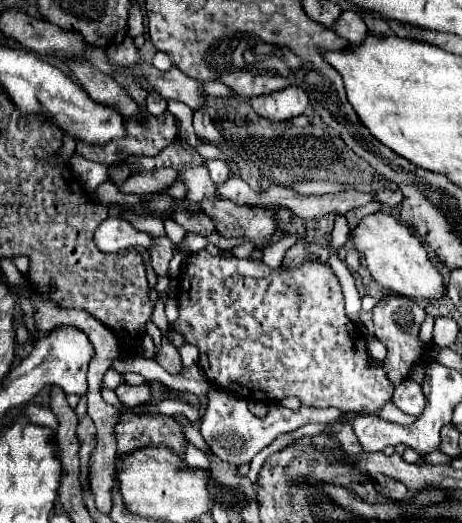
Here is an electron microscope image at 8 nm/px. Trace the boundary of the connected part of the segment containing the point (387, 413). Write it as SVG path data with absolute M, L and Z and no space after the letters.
M388 401L388 403L386 403L382 409L378 409L374 415L380 417L380 419L388 419L388 421L392 421L392 423L398 423L398 425L412 425L414 421L418 421L416 415L404 415L392 401Z

